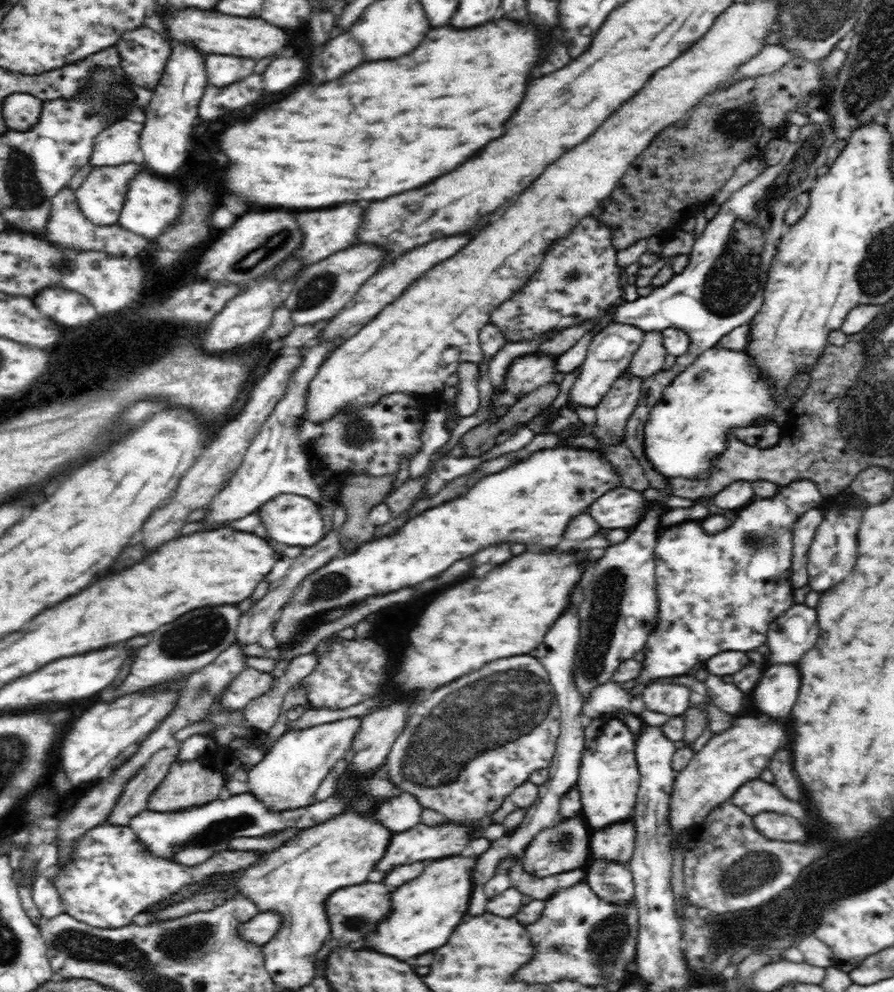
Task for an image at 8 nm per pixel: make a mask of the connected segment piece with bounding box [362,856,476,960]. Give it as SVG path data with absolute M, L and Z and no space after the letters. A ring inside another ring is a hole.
M460 856L442 858L442 860L432 862L424 870L424 874L419 874L402 886L396 887L396 890L389 894L390 913L378 922L378 926L375 926L374 932L368 935L366 942L362 942L364 948L370 948L370 950L380 952L380 954L394 956L398 960L408 960L412 956L420 956L424 952L430 952L434 946L440 946L450 936L450 932L458 924L458 920L466 914L470 892L472 892L470 874L472 874L474 864L476 864L474 858L460 858Z

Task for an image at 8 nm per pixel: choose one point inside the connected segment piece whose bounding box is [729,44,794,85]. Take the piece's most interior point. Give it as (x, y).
(772, 57)

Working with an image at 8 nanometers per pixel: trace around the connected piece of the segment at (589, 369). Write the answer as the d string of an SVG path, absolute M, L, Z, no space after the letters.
M610 323L602 328L590 342L588 352L581 371L570 389L568 402L578 403L580 407L594 407L604 398L610 390L612 383L628 368L634 352L644 342L646 331L634 325L622 323Z

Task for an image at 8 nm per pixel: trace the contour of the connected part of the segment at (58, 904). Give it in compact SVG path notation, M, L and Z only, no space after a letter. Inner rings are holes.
M42 873L35 878L31 888L34 903L38 905L43 918L51 919L64 913L64 903L60 899L60 893L56 885L52 883L50 874Z

